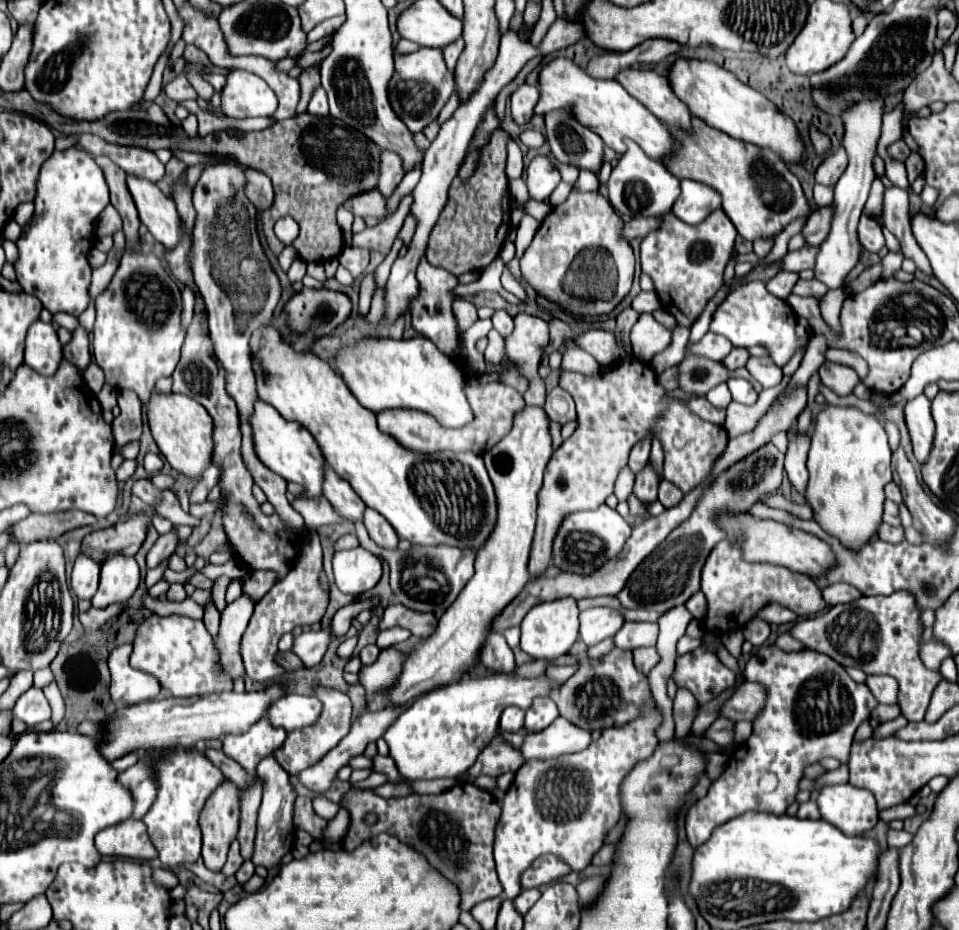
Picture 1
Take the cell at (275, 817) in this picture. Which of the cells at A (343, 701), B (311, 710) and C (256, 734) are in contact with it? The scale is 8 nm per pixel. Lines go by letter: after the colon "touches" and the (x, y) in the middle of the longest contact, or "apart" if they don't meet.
A: touches (280, 765)
B: apart
C: touches (259, 761)

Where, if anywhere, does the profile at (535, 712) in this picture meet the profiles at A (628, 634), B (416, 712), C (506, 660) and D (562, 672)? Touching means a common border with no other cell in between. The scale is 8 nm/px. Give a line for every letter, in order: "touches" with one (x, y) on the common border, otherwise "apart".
A: apart
B: touches (536, 698)
C: apart
D: apart

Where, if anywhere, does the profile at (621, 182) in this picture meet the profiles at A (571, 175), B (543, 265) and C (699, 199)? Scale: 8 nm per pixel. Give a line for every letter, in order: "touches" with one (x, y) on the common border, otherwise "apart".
A: apart
B: touches (613, 207)
C: touches (678, 195)

